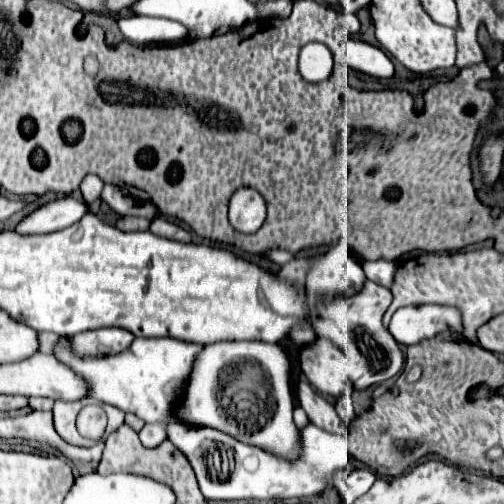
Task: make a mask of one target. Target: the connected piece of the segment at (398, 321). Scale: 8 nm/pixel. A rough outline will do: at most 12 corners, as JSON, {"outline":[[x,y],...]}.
{"outline":[[400,307],[390,333],[400,345],[420,343],[420,311]]}

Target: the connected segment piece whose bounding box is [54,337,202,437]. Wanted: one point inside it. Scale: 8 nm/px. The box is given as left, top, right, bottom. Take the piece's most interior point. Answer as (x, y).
(145, 379)

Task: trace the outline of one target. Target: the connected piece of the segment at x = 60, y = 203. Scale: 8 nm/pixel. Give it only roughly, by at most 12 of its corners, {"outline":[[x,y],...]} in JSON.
{"outline":[[56,199],[18,223],[16,233],[66,229],[86,215],[84,201]]}

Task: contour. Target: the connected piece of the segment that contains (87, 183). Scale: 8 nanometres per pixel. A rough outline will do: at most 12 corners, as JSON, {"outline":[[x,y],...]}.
{"outline":[[96,175],[84,177],[80,191],[84,201],[100,199],[102,183]]}

